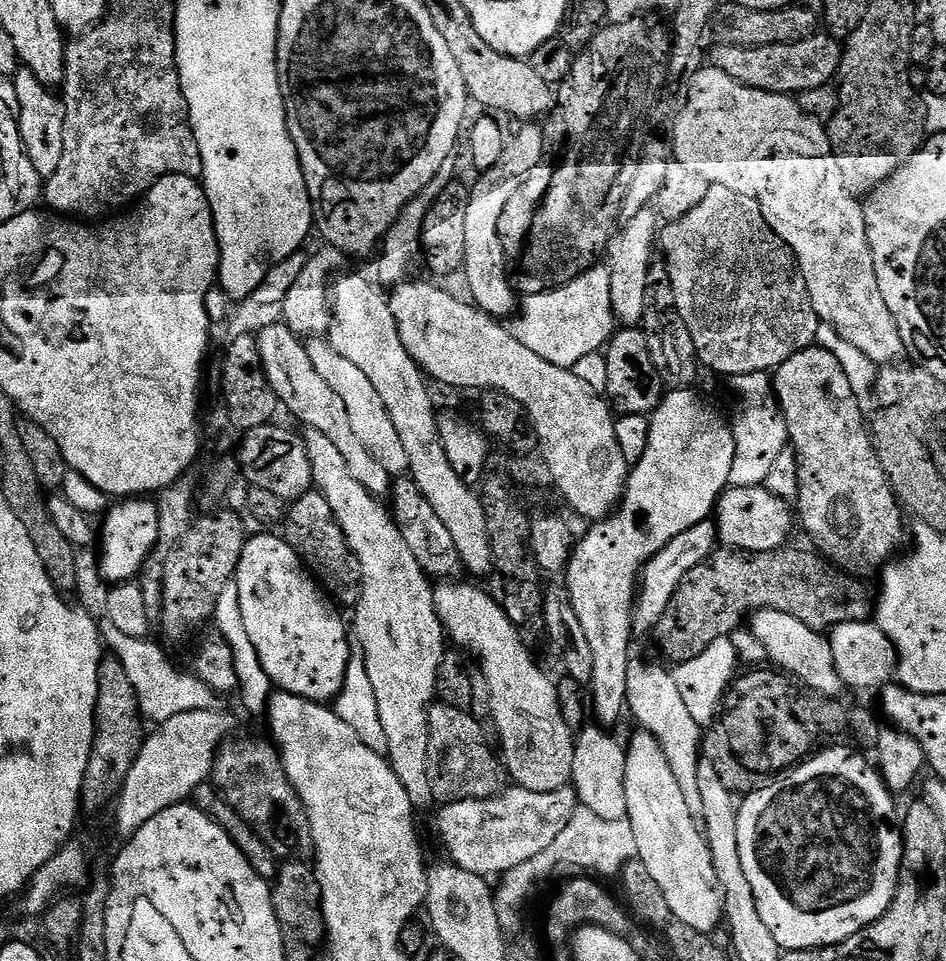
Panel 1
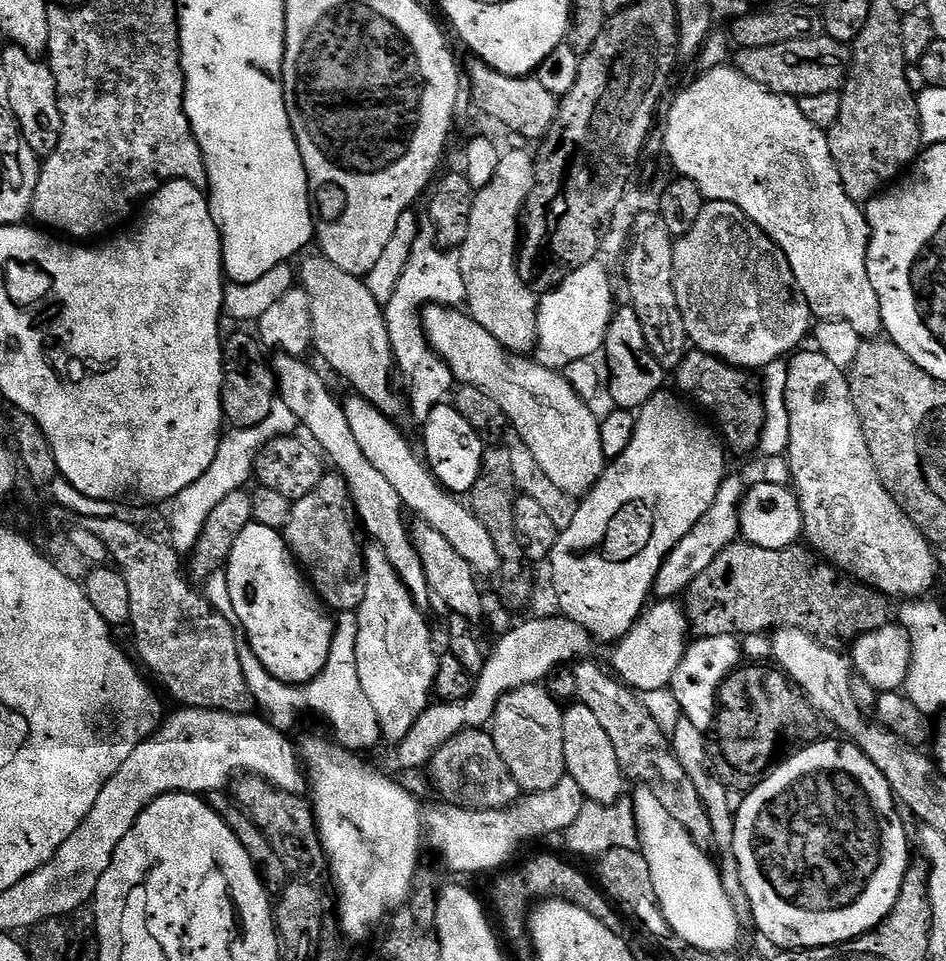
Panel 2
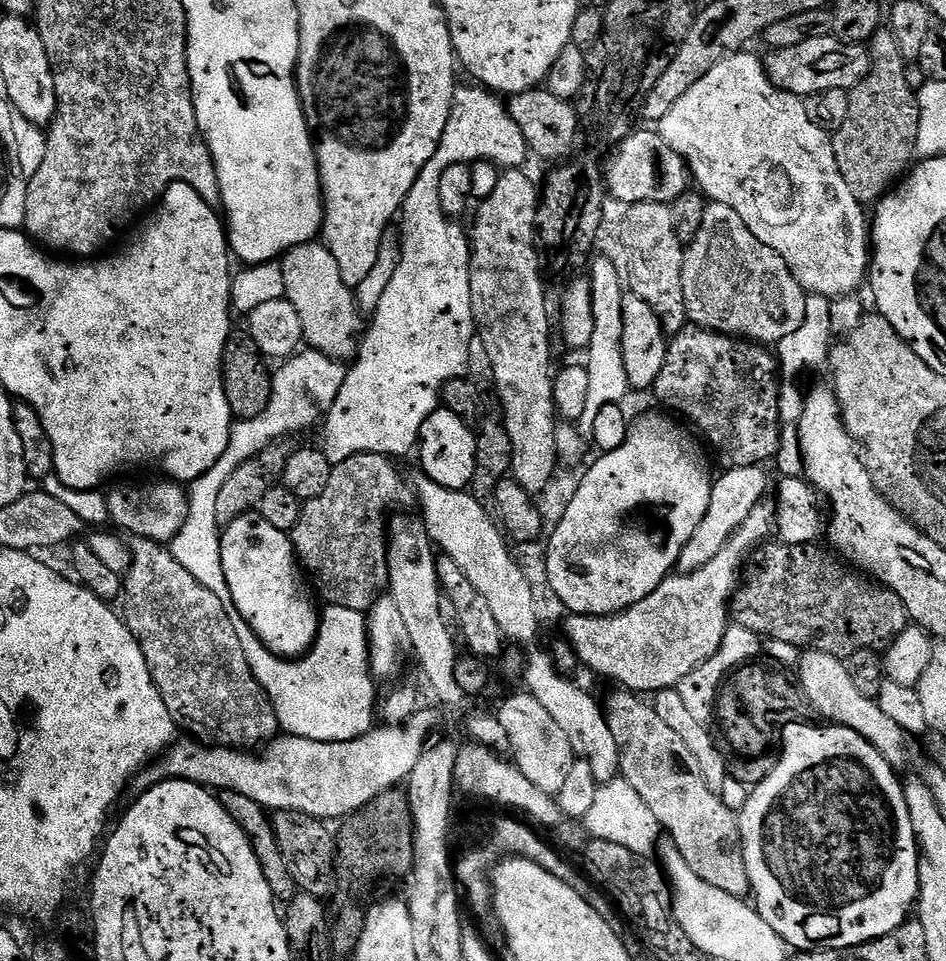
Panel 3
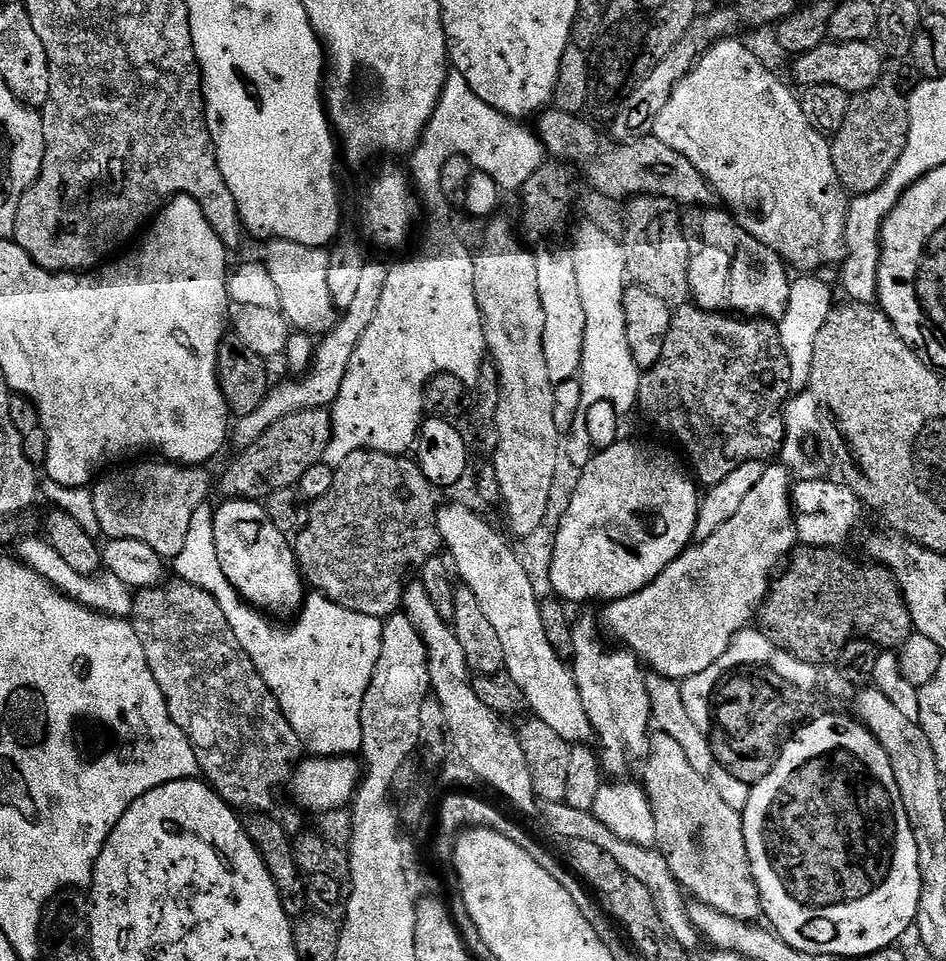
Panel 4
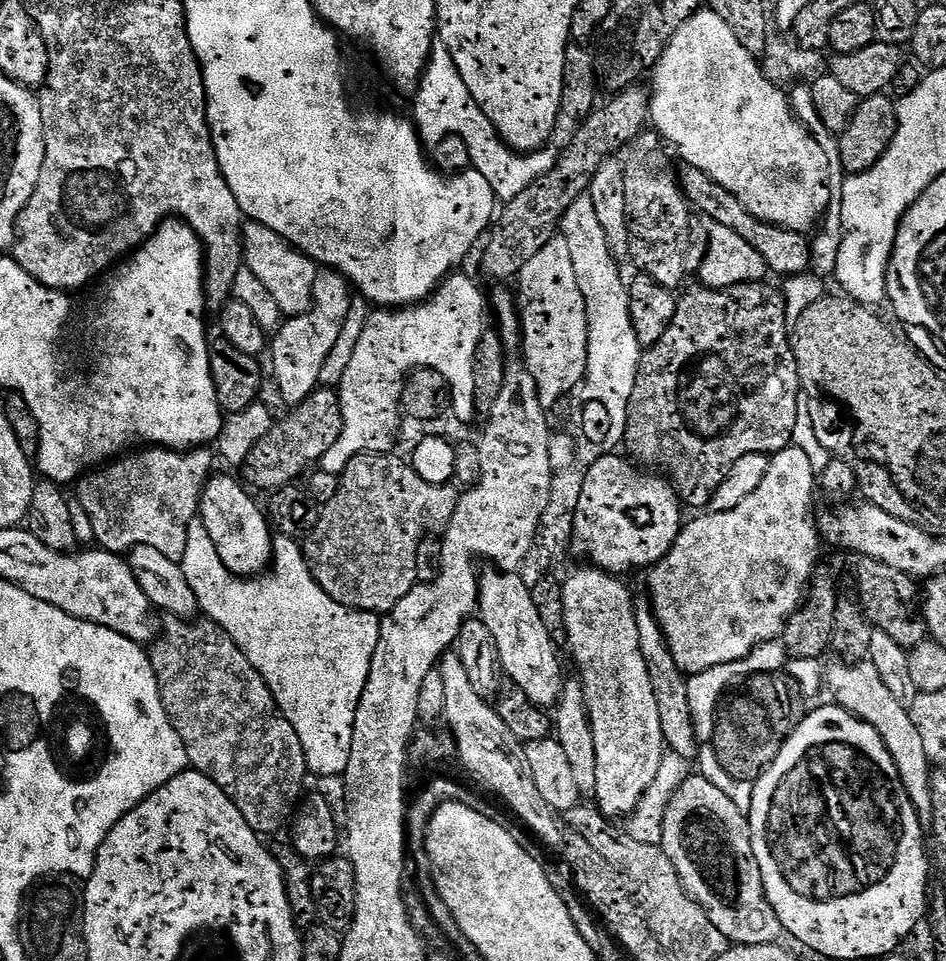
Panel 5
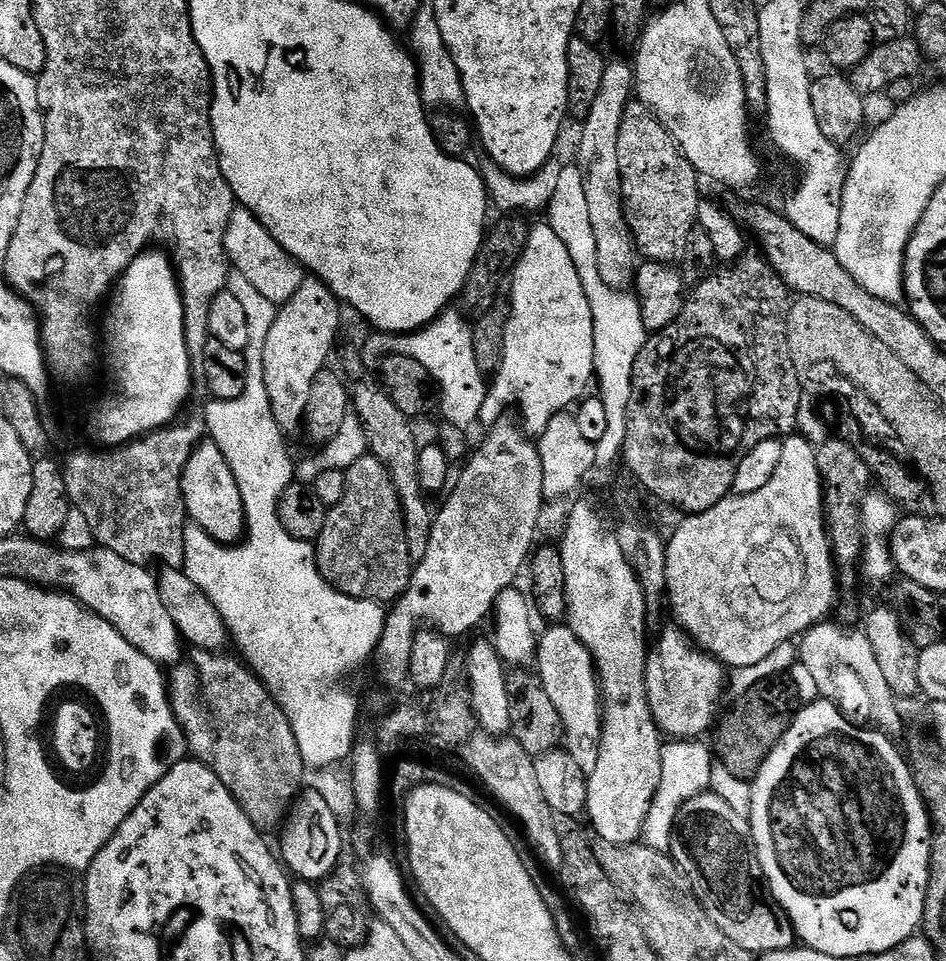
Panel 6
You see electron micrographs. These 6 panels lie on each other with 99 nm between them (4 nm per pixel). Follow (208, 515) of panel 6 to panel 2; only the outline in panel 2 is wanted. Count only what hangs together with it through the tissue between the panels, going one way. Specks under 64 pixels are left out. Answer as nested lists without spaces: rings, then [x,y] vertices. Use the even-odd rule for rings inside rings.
[[[255,522],[248,524],[234,544],[226,575],[227,599],[232,600],[235,619],[258,662],[282,682],[297,686],[310,683],[328,661],[334,620],[328,617],[329,609],[316,595],[282,533]]]

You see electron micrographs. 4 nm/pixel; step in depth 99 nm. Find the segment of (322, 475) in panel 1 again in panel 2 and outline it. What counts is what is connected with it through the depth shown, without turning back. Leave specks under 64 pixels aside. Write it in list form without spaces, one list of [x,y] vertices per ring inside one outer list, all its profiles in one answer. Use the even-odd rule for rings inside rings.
[[[379,544],[367,545],[364,565],[368,575],[366,598],[362,598],[362,606],[356,612],[358,682],[362,682],[366,698],[374,702],[381,737],[398,744],[430,707],[436,687],[438,651],[432,645],[432,628],[424,617],[425,609],[416,603]]]

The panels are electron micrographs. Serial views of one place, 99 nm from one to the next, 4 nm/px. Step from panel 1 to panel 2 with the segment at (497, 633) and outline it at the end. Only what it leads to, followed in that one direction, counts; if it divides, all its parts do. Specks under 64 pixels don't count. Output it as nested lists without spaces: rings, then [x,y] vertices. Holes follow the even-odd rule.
[[[540,684],[516,689],[500,700],[490,733],[519,789],[529,793],[550,790],[565,776],[563,718],[559,701]]]

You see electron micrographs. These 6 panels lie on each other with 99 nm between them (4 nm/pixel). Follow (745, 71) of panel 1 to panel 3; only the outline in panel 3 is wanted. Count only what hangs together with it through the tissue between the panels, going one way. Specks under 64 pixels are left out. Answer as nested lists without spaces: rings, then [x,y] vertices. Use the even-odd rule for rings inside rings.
[[[831,34],[815,36],[798,46],[771,49],[763,57],[764,73],[770,78],[775,88],[798,97],[818,94],[826,90],[848,92],[862,82],[871,70],[869,49],[863,44],[844,44]]]

